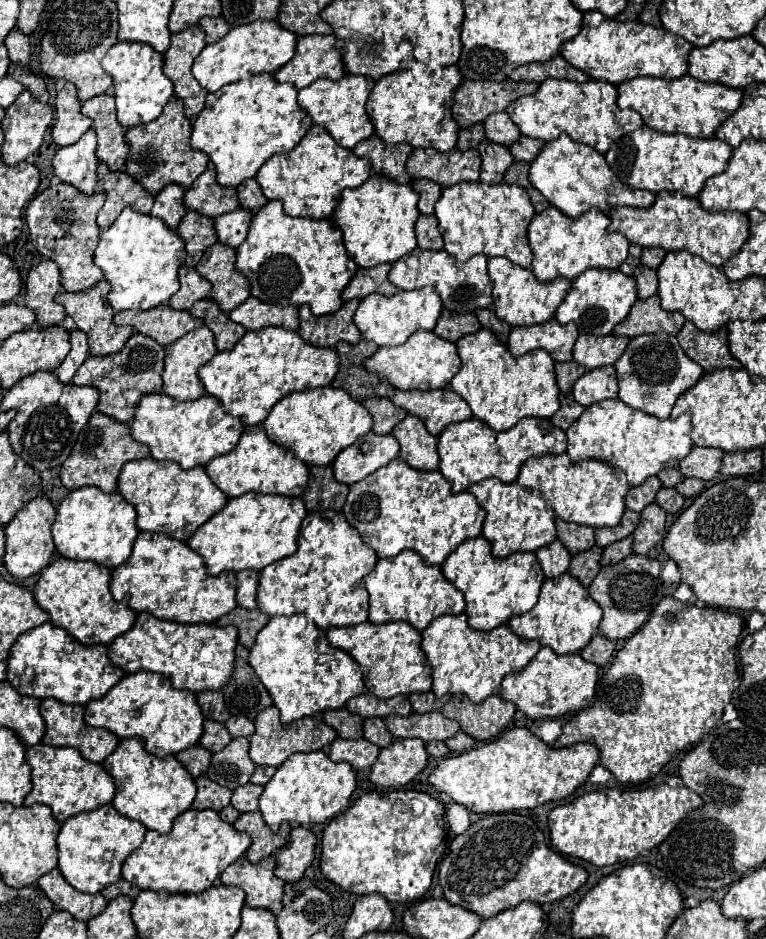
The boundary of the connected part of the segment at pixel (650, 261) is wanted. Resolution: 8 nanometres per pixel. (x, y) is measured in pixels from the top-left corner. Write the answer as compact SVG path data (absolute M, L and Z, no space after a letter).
M643 249L643 255L641 255L641 263L645 267L651 267L651 269L657 269L663 259L665 259L665 251L663 249Z

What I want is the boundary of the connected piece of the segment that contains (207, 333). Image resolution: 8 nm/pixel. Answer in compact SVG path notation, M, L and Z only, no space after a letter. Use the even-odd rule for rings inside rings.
M201 325L193 331L189 331L187 335L183 335L181 339L177 339L175 343L167 345L167 355L165 355L165 371L163 371L163 393L171 395L173 399L179 401L191 401L197 399L205 393L205 387L199 381L199 367L203 367L209 359L213 359L213 355L217 353L217 345L215 345L215 335L207 325Z

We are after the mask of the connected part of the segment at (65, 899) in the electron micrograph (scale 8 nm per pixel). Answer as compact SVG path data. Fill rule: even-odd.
M53 869L47 875L43 875L39 879L39 887L55 903L57 909L69 911L75 919L89 921L91 917L99 915L107 907L107 899L101 893L95 893L95 895L79 893L65 881L65 877L59 873L59 869ZM79 915L83 915L83 917L79 917Z

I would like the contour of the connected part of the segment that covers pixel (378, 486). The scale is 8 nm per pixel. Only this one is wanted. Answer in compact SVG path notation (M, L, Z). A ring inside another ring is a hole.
M393 459L349 489L343 515L381 559L397 557L401 551L411 549L429 565L441 565L459 543L481 535L483 509L471 493L463 491L455 495L441 471L419 471L403 459Z

